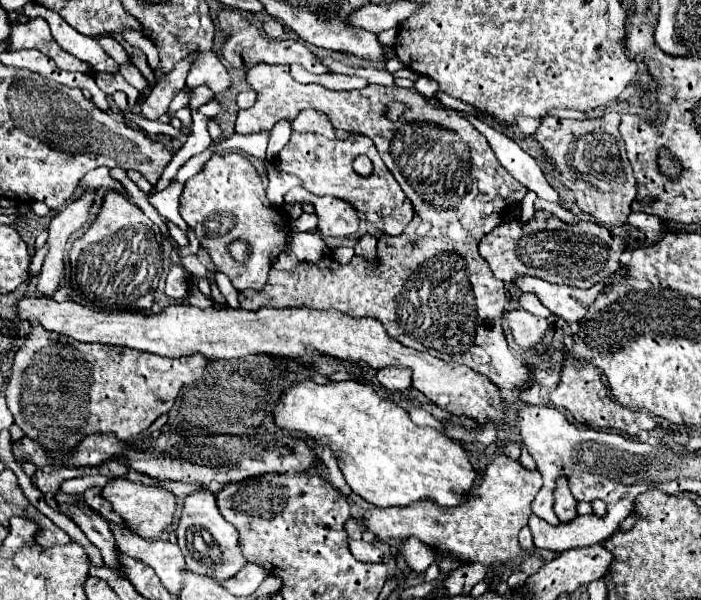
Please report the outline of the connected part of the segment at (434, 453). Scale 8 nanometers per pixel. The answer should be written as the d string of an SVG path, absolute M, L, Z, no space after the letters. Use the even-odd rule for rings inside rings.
M301 382L287 388L287 396L281 396L279 404L273 408L273 420L277 426L297 430L307 434L307 438L319 446L331 448L339 458L339 468L355 494L377 508L389 506L409 506L417 500L431 500L443 508L455 508L461 498L473 486L475 472L469 464L463 448L451 438L439 434L433 428L415 426L409 414L389 400L381 400L371 386L359 382Z

